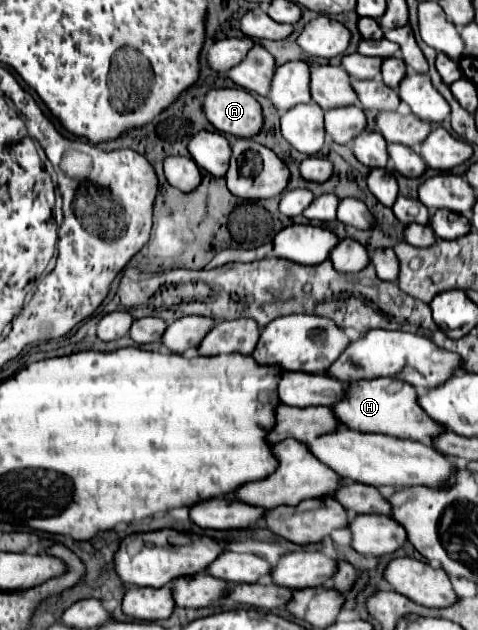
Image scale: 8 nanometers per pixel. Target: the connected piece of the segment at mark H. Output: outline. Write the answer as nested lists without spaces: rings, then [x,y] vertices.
[[[378,378],[374,382],[358,382],[348,386],[346,398],[332,406],[334,414],[340,418],[344,426],[358,432],[374,432],[386,434],[394,438],[410,438],[410,440],[432,440],[446,432],[446,428],[432,420],[418,404],[416,390],[402,380],[396,378]]]

